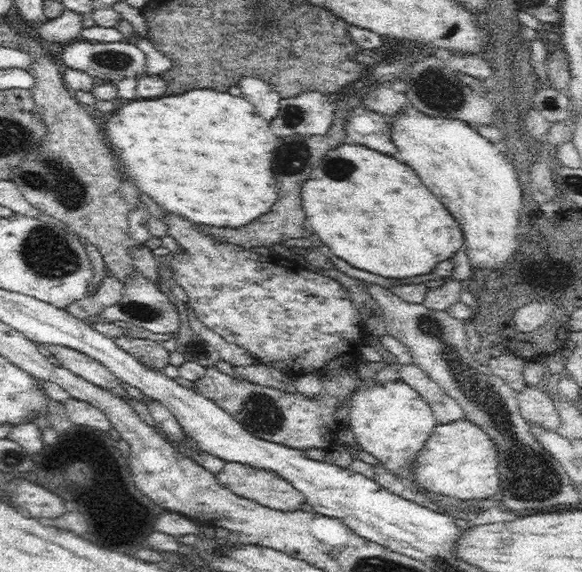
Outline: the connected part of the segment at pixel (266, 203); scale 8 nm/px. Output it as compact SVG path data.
M191 90L191 92L185 94L185 98L183 96L181 98L169 96L169 98L163 98L163 100L151 102L151 104L147 100L133 100L121 106L117 110L117 114L107 120L104 132L113 150L116 162L121 168L122 176L133 182L133 184L137 184L137 188L141 192L149 194L165 210L169 210L169 212L173 212L177 216L183 216L183 218L187 218L187 220L191 220L195 224L207 224L207 226L217 227L233 226L233 228L245 226L247 222L253 222L255 218L265 214L269 210L269 206L273 206L275 200L277 200L277 182L275 182L273 172L271 172L271 152L275 148L277 136L271 132L269 122L263 120L261 114L257 114L255 106L249 104L245 98L231 96L227 92L215 92L215 90Z

